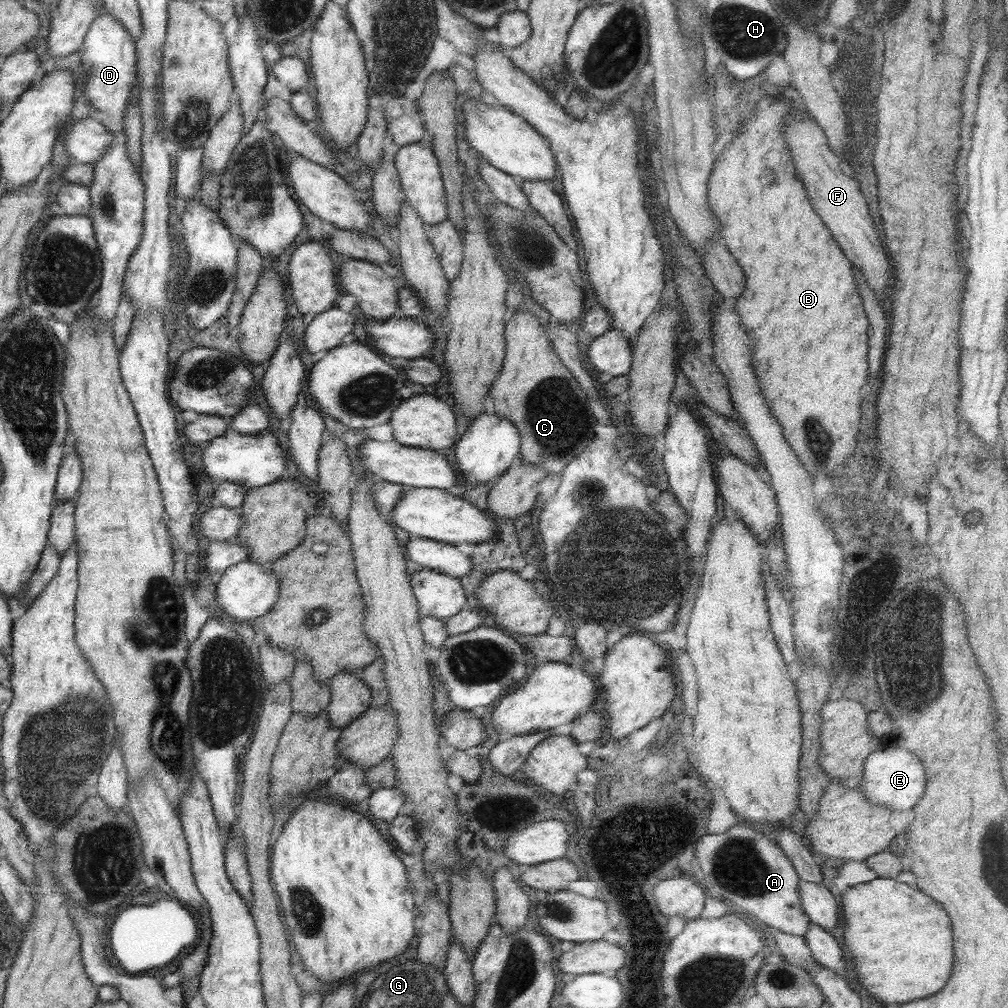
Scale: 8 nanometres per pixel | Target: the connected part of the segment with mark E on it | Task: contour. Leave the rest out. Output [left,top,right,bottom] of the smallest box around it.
[858,745,926,812]

